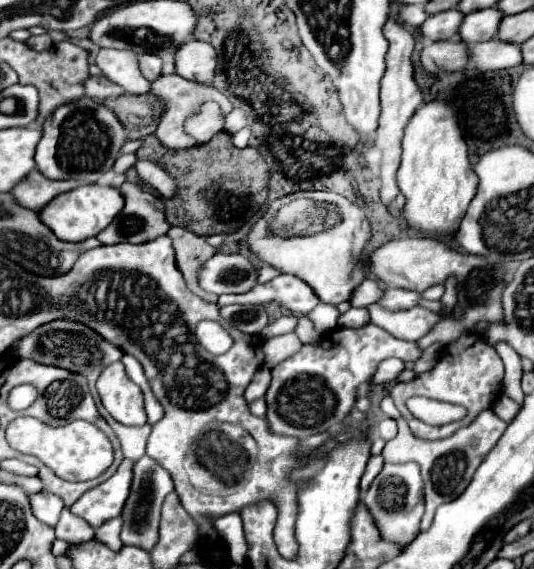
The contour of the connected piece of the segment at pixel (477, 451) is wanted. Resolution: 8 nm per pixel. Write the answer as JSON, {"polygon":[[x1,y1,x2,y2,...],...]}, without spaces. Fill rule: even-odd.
{"polygon":[[490,409,482,411,470,425,460,427,458,431,454,431,450,437,446,439,436,439,436,441,428,441,428,439,420,439,416,437,408,423,400,417,398,419,398,435,386,443,382,457,388,463,406,463,406,461,416,461,422,469,422,481,424,481,424,517,420,523,420,531,426,531,432,523,434,511,438,509,438,505,442,503,450,503,454,501,470,483,470,477,474,475,476,467,482,463,482,459,490,453,490,449,498,443,498,439,502,437,502,433,506,431,506,423,502,419,498,419]]}

